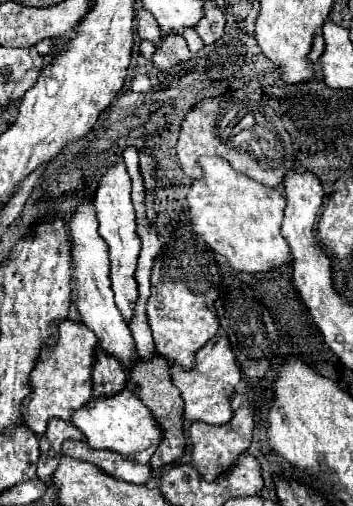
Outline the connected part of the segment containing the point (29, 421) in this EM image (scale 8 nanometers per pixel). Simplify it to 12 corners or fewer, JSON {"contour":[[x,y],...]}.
{"contour":[[58,324],[32,372],[24,424],[46,432],[92,398],[98,338]]}

